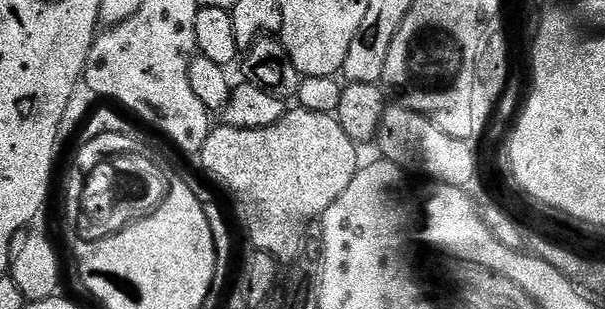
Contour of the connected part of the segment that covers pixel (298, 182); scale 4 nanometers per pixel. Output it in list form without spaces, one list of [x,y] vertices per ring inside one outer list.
[[[302,108],[288,109],[277,124],[269,128],[229,128],[222,124],[212,129],[211,135],[197,155],[203,161],[203,170],[215,182],[220,182],[231,193],[235,201],[235,214],[247,233],[247,238],[254,249],[265,252],[275,258],[276,263],[294,264],[299,261],[308,241],[307,233],[311,225],[322,219],[324,212],[349,188],[353,176],[361,169],[359,162],[360,147],[341,128],[334,114],[318,114]]]

